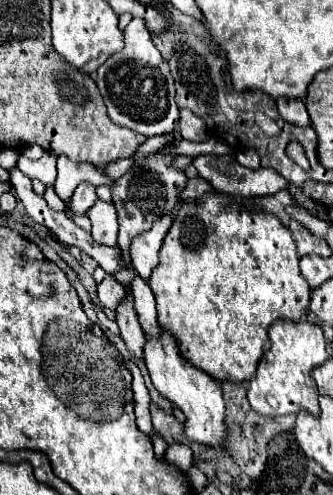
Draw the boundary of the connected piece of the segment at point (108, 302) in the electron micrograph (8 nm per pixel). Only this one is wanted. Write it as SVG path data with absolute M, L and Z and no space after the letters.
M105 276L103 282L97 286L97 296L99 296L99 302L103 304L103 308L107 310L117 310L117 306L123 302L123 298L127 296L125 292L125 286L119 284L115 280L115 276Z

